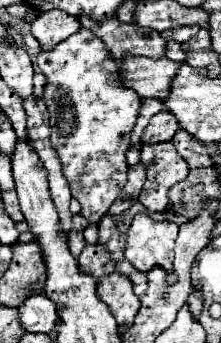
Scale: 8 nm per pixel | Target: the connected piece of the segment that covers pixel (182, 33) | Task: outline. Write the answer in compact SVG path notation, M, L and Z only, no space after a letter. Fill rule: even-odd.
M193 25L193 27L177 27L177 29L163 31L163 33L161 33L161 37L163 37L165 41L175 39L175 41L179 41L179 43L185 43L185 41L189 41L191 37L195 37L199 29L201 29L199 25Z

